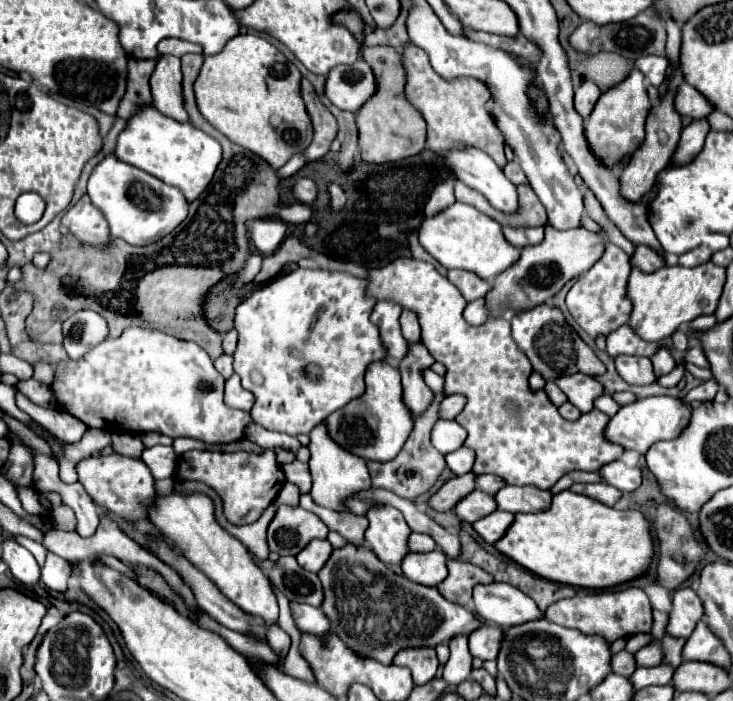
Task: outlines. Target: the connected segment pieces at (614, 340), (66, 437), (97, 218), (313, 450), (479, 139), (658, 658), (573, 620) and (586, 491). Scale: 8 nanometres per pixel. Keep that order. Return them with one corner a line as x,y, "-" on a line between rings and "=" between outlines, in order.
624,325
622,329
616,329
614,333
610,333
610,337
606,337
606,351
608,355
616,357
616,355
644,355
650,357
656,349
668,347
672,353
672,357
676,361
677,366
682,363
683,354
676,352
672,340
669,338
660,341
660,343
646,343
640,337
634,337
634,333
630,333
630,327
=
16,391
16,405
20,411
28,413
34,421
38,421
44,429
48,429
50,433
56,433
58,439
66,441
66,443
76,443
82,439
82,435
86,433
86,425
72,417
70,413
64,411
52,411
40,405
34,405
26,395
22,395
20,391
=
82,195
82,199
66,211
66,215
62,217
62,225
66,225
80,243
106,247
110,241
108,223
104,215
92,205
88,195
=
324,421
318,423
318,427
314,427
310,431
308,449
310,449
310,473
312,473
312,481
314,481
310,495
318,505
330,507
336,511
344,511
344,499
348,495
370,487
370,475
368,475
366,461
362,457
354,457
354,453
340,447
328,435
328,427
324,425
=
412,43
402,45
400,53
402,53
402,67
406,71
406,85
404,85
406,99
422,115
428,127
426,147
434,151
434,147
448,149
458,145
474,145
484,153
488,153
498,165
502,165
502,161
506,161
504,137
496,127
496,123
486,113
486,101
490,99
488,87
472,77
456,77
456,79
440,77
430,67
426,53
=
650,643
650,645
642,647
640,651
636,651
634,659
636,659
638,667
654,667
654,665
662,663
662,649
660,649
660,645
=
626,587
620,591
608,589
608,591
596,591
588,595
576,595
572,599
562,599
550,605
544,617
552,623
572,627
582,633
596,633
606,643
612,643
622,637
626,639
636,633
650,633
650,627
652,627
652,607
650,607
648,595
640,587
=
586,483
586,485
572,485
570,491
574,493
580,493
580,495
586,495
590,499
598,499
600,503
606,503
606,505
614,505
622,493
618,489
614,489
612,485
606,485
606,483

